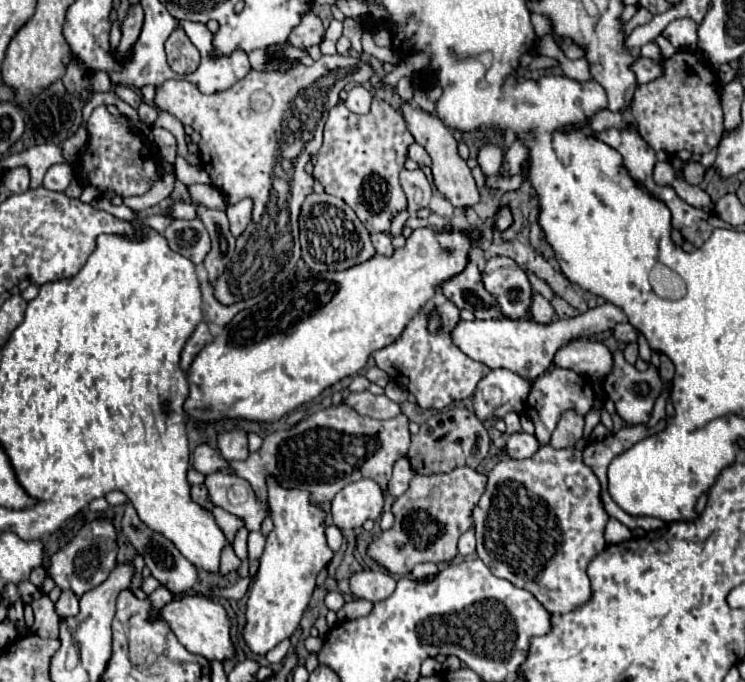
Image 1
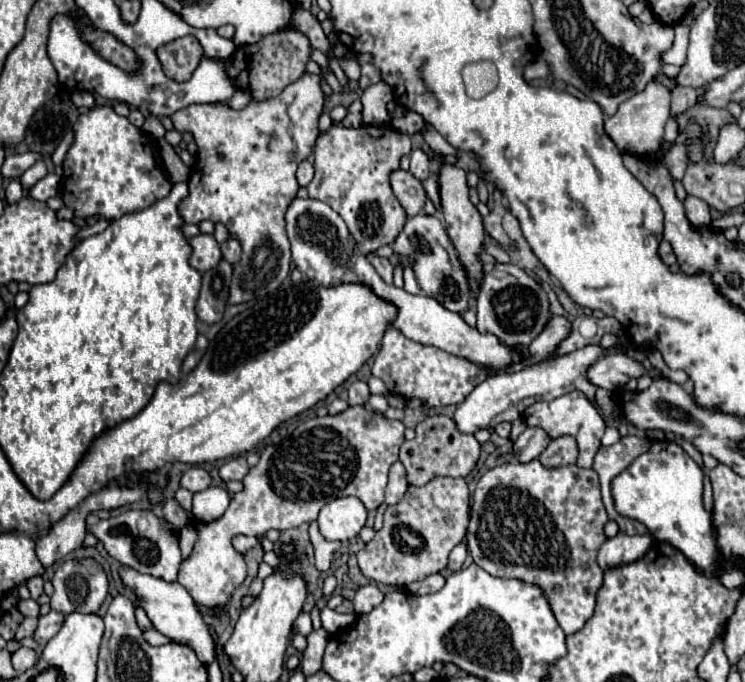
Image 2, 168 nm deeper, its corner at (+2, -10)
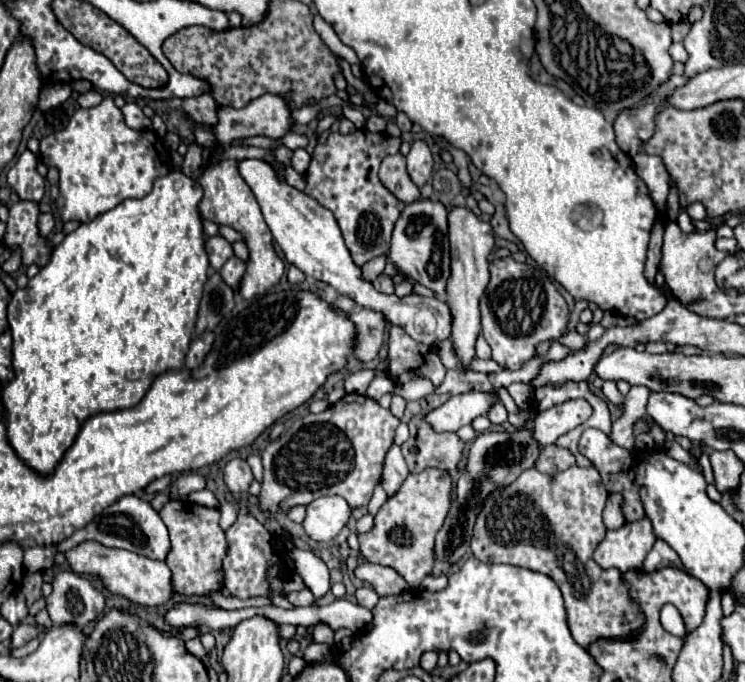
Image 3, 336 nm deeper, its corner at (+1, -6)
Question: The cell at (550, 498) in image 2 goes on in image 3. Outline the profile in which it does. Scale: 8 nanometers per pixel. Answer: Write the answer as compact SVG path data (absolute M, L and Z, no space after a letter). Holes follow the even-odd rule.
M571 466L553 476L541 474L537 468L529 468L515 482L499 486L485 498L483 508L479 510L475 520L471 540L473 556L485 564L513 564L553 578L559 590L563 592L571 636L583 648L595 642L597 638L631 638L633 632L645 624L643 614L627 594L627 584L621 580L621 572L603 570L593 560L593 552L607 532L603 524L603 510L607 498L609 492L605 490L601 476L595 468Z

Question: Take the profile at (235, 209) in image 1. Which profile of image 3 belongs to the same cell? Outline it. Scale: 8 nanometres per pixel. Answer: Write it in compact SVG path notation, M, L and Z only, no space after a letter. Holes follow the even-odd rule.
M231 256L231 258L223 264L223 268L221 268L223 280L225 280L229 286L233 286L235 290L237 290L237 284L239 284L243 272L245 272L245 262L243 262L239 256Z

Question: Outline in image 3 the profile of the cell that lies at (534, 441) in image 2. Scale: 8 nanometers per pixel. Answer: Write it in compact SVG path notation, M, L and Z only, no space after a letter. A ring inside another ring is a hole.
M569 400L563 404L557 404L541 414L535 416L533 420L533 438L541 448L555 444L555 440L573 430L575 426L583 424L591 416L591 406L585 400Z

